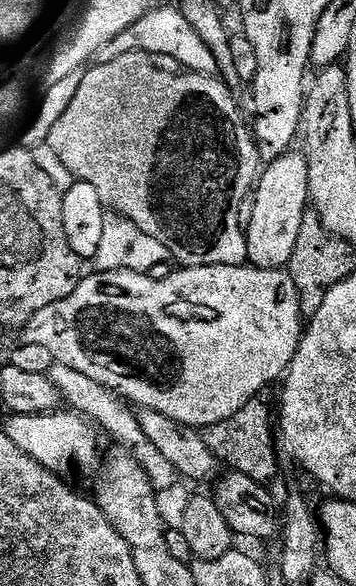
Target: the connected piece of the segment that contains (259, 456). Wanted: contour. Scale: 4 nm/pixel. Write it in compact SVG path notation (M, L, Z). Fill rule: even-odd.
M266 389L256 395L235 417L227 417L227 421L219 421L215 425L204 428L207 449L229 471L243 473L243 477L251 477L256 483L272 484L272 479L279 475L277 461L278 432L275 430L275 395ZM273 394L273 395L272 395ZM274 431L274 432L273 432Z

